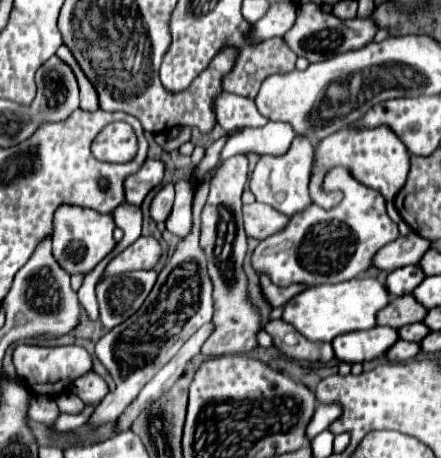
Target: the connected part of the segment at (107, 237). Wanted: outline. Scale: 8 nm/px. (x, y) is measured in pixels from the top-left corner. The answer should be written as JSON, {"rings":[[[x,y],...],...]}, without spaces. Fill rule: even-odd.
{"rings":[[[63,204],[59,208],[59,230],[53,230],[53,256],[69,274],[87,274],[111,252],[111,246],[115,246],[113,230],[115,222],[111,214],[99,214],[91,208]]]}

